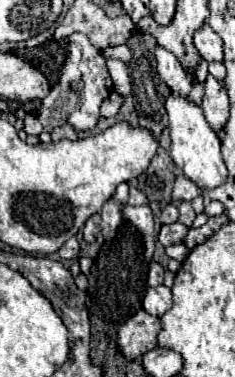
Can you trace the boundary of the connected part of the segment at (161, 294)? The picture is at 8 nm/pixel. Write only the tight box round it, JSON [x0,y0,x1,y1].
[142,285,172,317]

